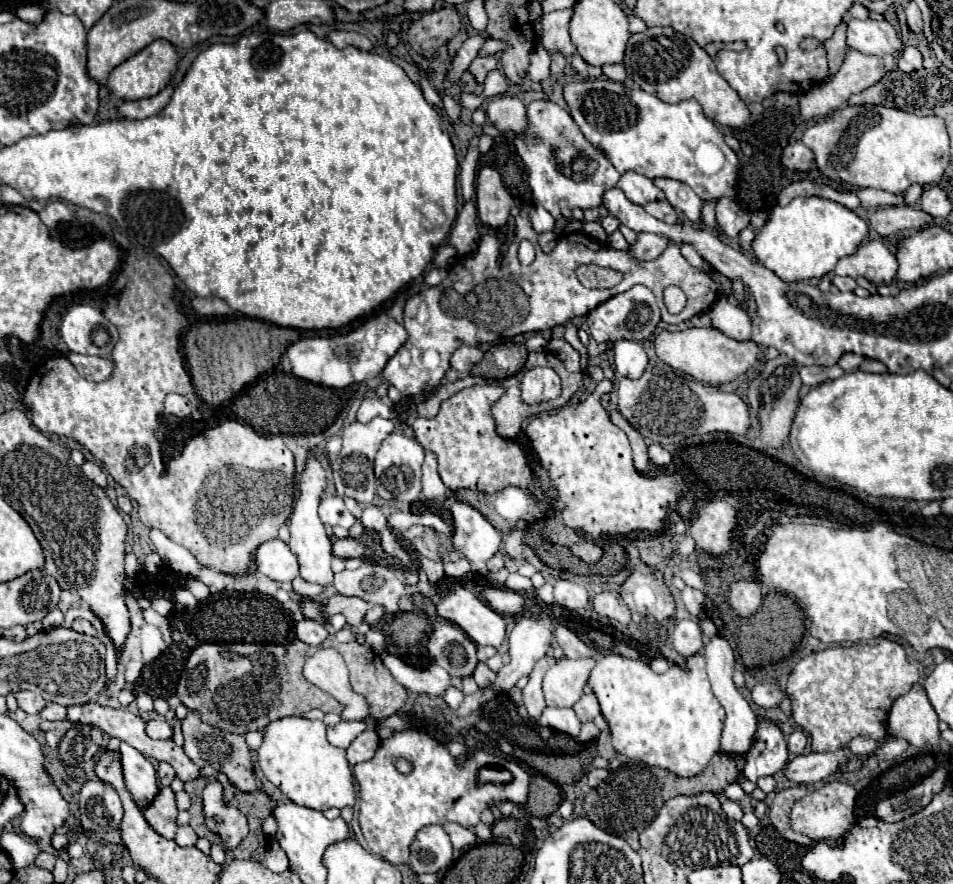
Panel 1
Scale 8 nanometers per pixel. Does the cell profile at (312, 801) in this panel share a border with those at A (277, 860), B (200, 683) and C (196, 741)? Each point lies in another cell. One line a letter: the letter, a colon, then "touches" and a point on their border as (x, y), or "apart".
A: apart
B: touches (279, 718)
C: touches (255, 760)

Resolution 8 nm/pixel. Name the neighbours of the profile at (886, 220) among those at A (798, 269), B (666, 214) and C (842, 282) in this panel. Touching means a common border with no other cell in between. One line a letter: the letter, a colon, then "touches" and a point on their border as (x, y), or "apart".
A: touches (867, 225)
B: apart
C: apart

